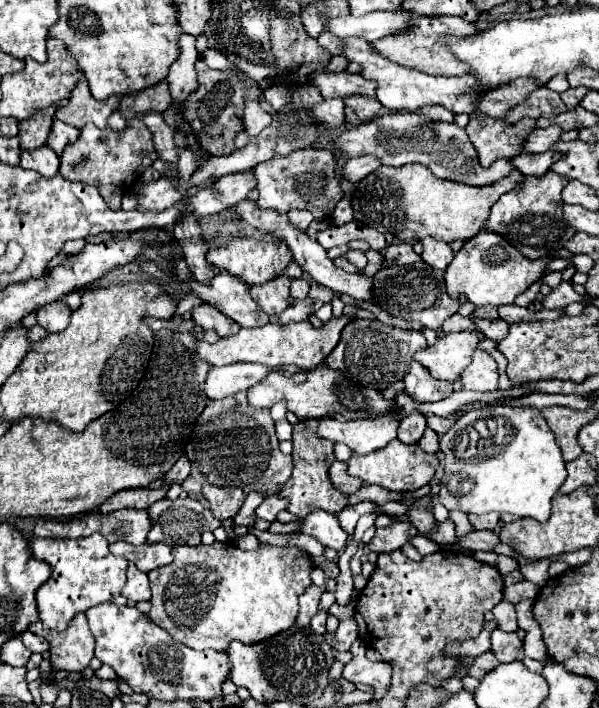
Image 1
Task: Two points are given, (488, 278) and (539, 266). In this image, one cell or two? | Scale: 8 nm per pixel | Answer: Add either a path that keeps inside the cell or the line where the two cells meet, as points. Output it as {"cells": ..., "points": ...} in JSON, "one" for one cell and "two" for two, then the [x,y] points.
{"cells":"one","points":[[514,263]]}

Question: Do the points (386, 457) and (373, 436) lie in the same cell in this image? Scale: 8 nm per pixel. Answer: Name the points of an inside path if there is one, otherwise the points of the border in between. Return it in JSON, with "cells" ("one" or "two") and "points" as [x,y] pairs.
{"cells":"two","points":[[354,453],[367,455],[375,452],[375,450],[384,448],[391,440],[396,439]]}

